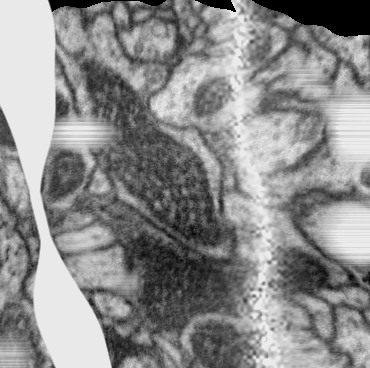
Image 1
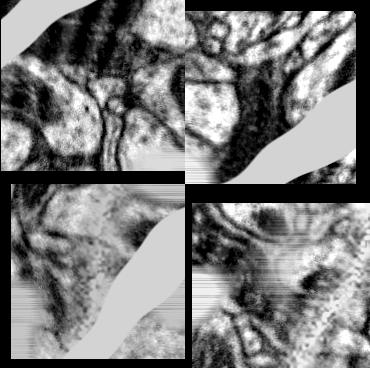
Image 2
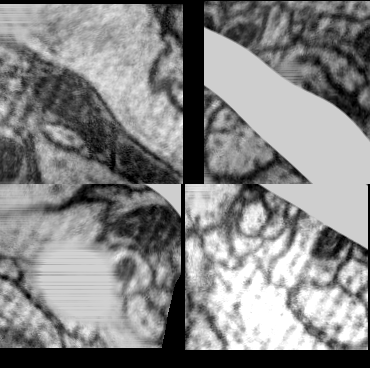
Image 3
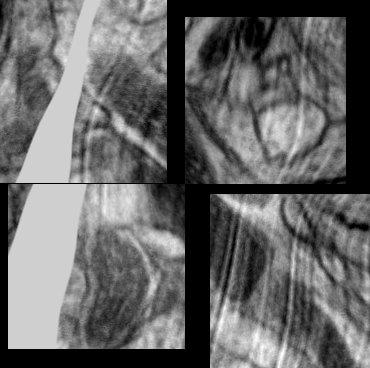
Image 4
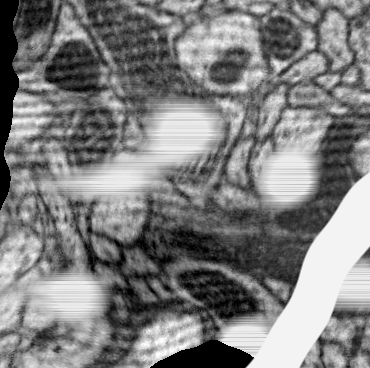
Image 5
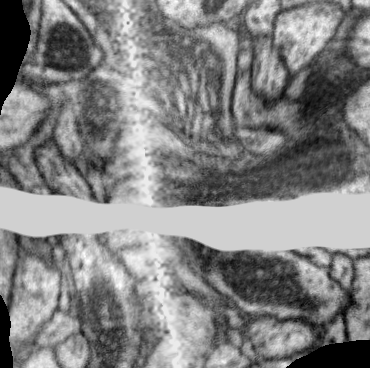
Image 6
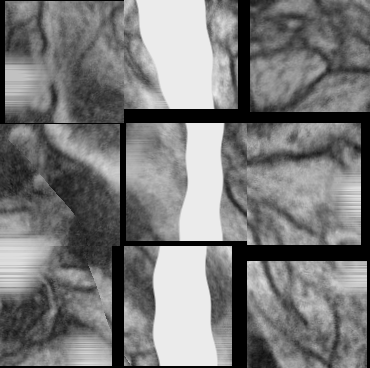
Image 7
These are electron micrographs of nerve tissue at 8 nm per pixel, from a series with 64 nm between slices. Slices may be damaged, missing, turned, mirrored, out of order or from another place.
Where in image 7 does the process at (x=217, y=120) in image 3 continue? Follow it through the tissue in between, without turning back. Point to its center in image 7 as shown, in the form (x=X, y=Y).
(x=277, y=39)

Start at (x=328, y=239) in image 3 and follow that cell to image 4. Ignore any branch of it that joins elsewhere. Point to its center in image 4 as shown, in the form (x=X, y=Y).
(x=208, y=53)

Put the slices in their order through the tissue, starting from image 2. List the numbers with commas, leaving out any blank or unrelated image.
2, 5, 6, 1, 4, 7, 3

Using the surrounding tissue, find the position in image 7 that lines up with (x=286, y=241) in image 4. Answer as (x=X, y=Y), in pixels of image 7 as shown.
(x=229, y=211)

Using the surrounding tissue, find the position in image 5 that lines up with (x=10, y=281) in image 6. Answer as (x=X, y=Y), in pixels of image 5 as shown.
(x=0, y=232)

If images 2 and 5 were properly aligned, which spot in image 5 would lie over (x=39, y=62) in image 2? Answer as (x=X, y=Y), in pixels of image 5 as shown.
(x=237, y=268)

